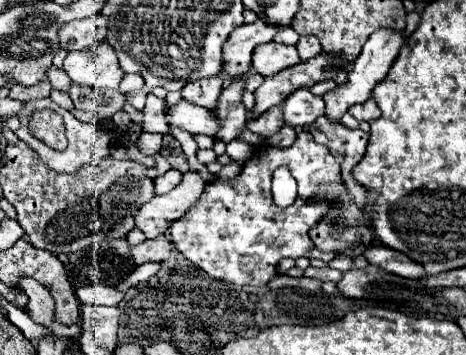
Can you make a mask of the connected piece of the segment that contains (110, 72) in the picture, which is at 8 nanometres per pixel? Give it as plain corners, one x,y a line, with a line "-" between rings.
96,41
92,47
82,51
70,51
62,69
74,83
100,89
118,89
124,77
116,53
112,53
112,47
104,41

